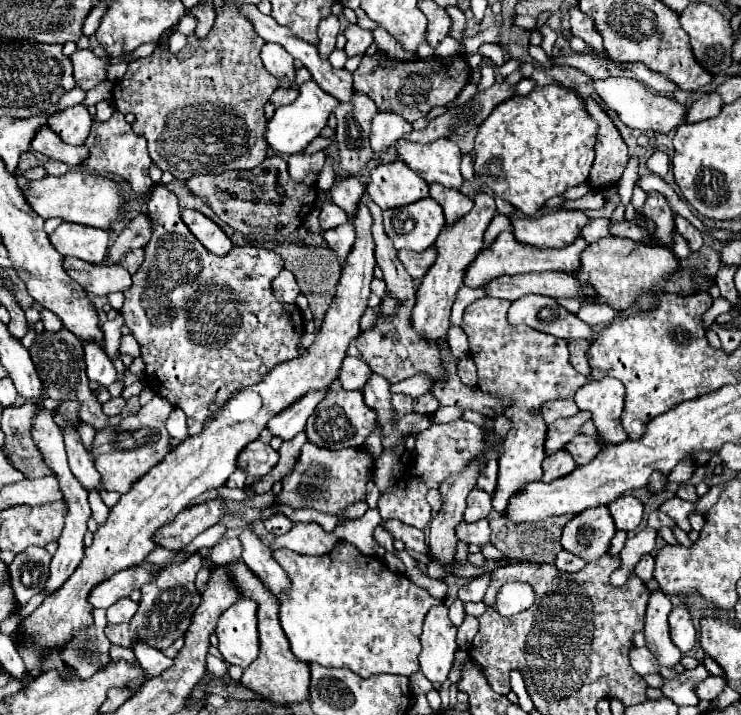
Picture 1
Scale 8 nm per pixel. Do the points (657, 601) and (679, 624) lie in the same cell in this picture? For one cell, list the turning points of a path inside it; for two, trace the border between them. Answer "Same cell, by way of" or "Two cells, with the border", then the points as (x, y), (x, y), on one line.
Two cells, with the border (673, 608), (669, 615), (670, 638), (672, 639), (674, 646), (676, 646), (676, 648), (678, 648), (678, 650), (683, 655)

